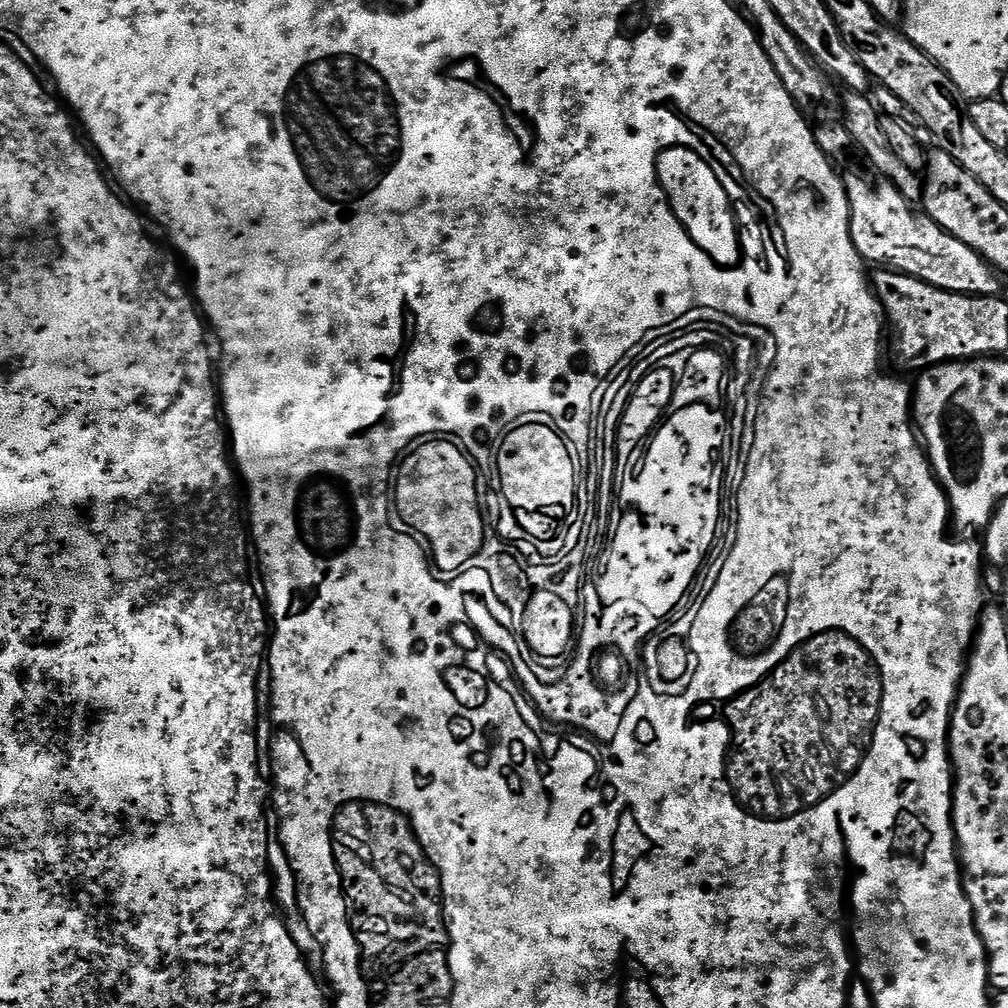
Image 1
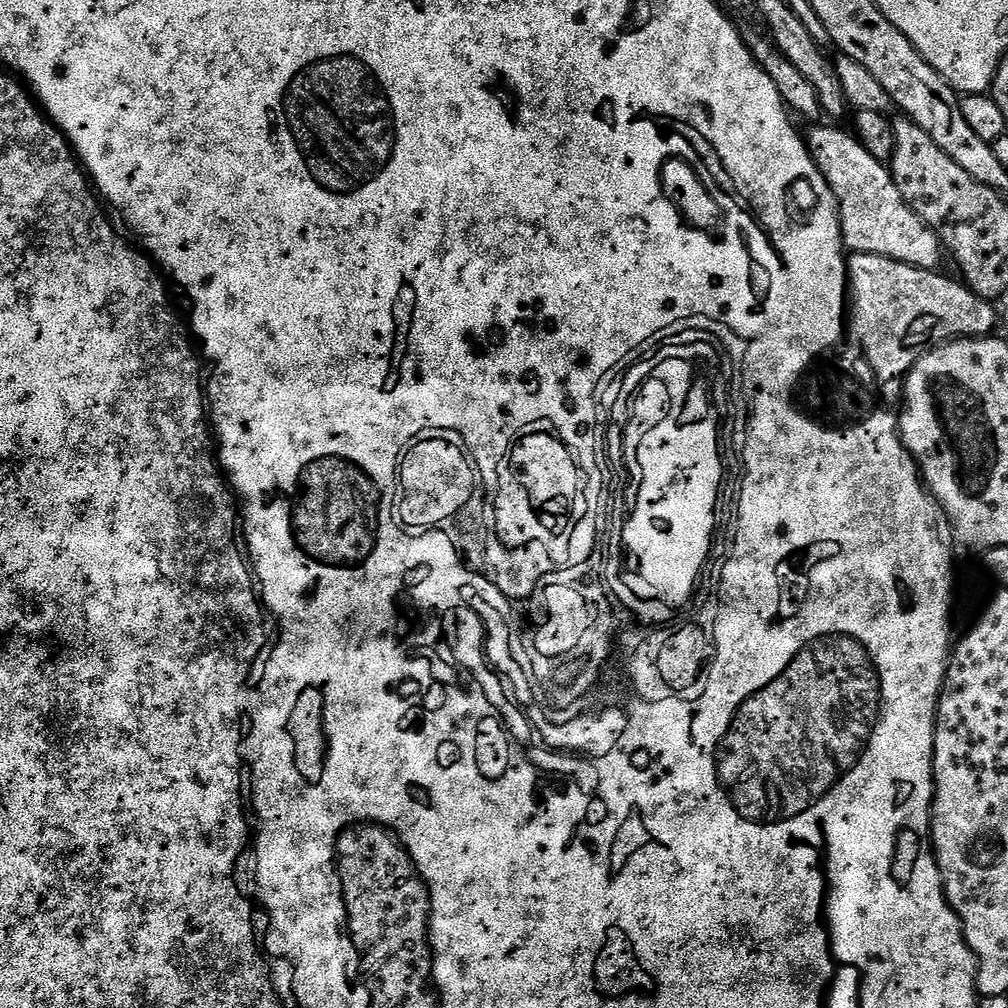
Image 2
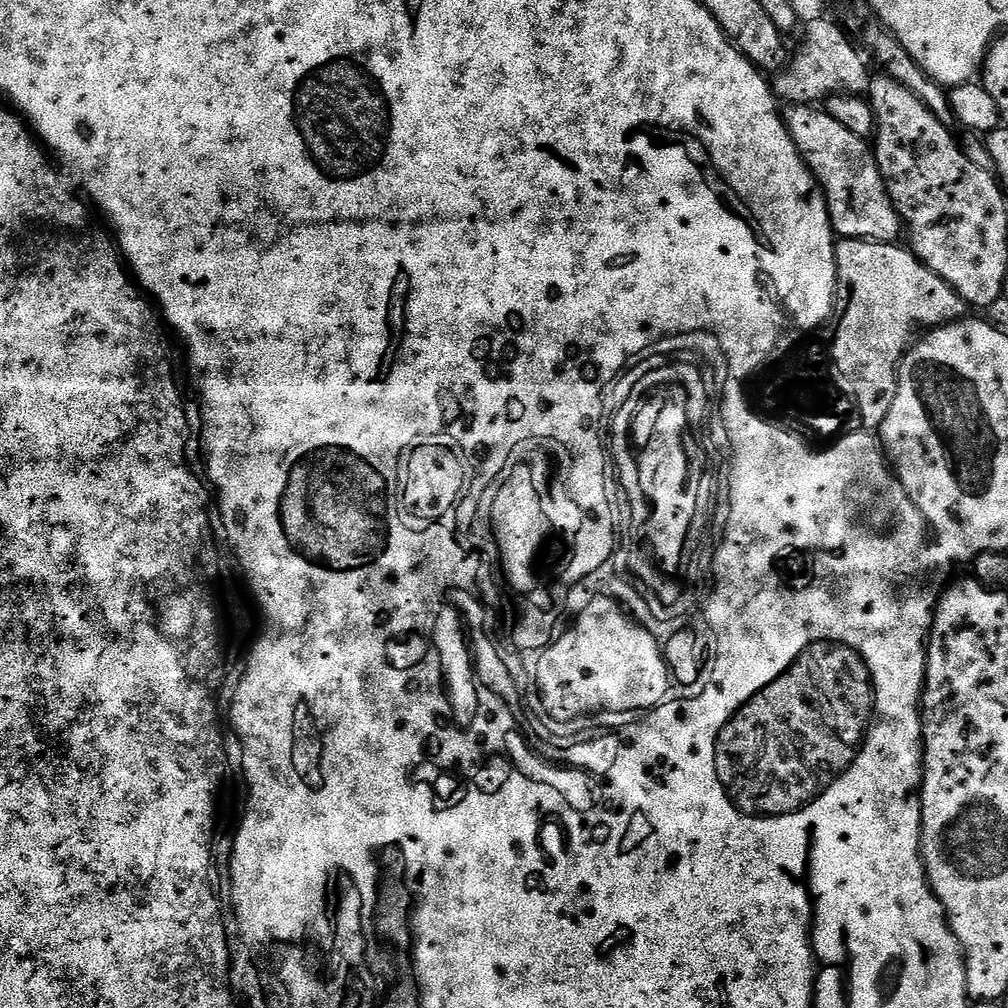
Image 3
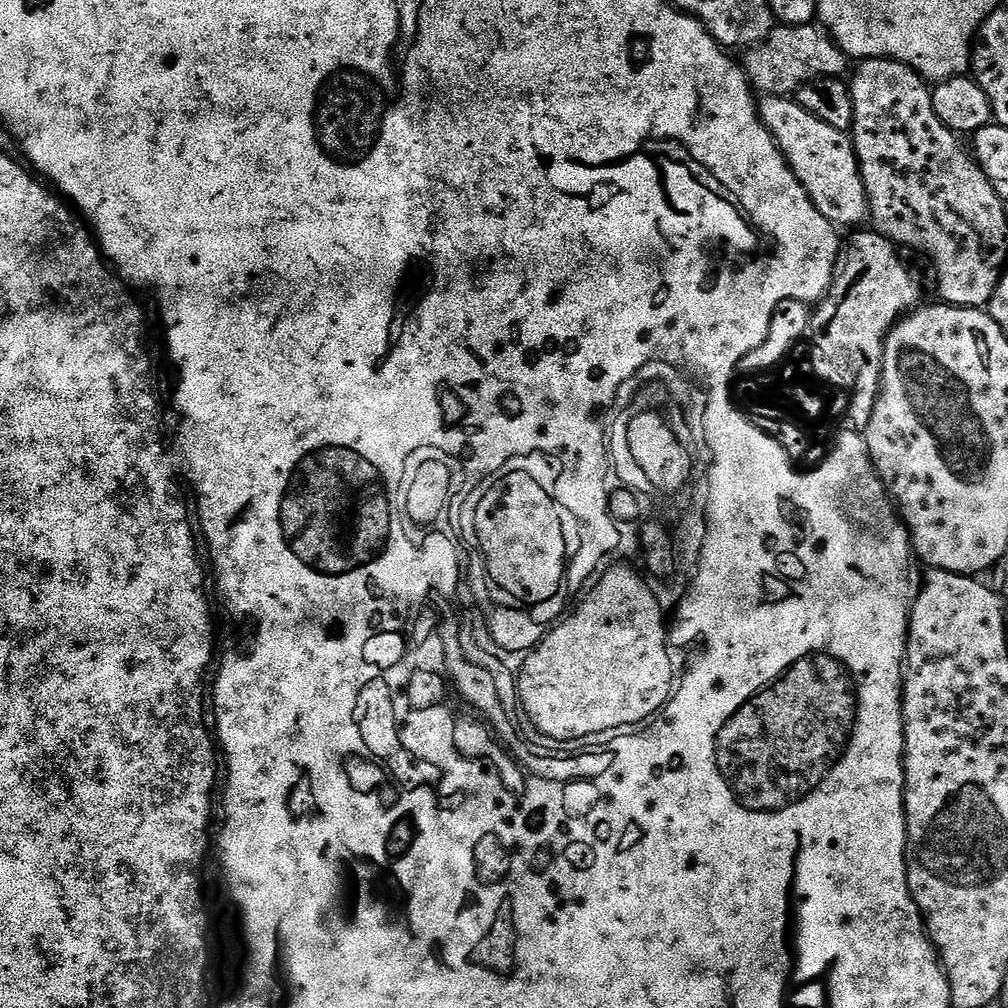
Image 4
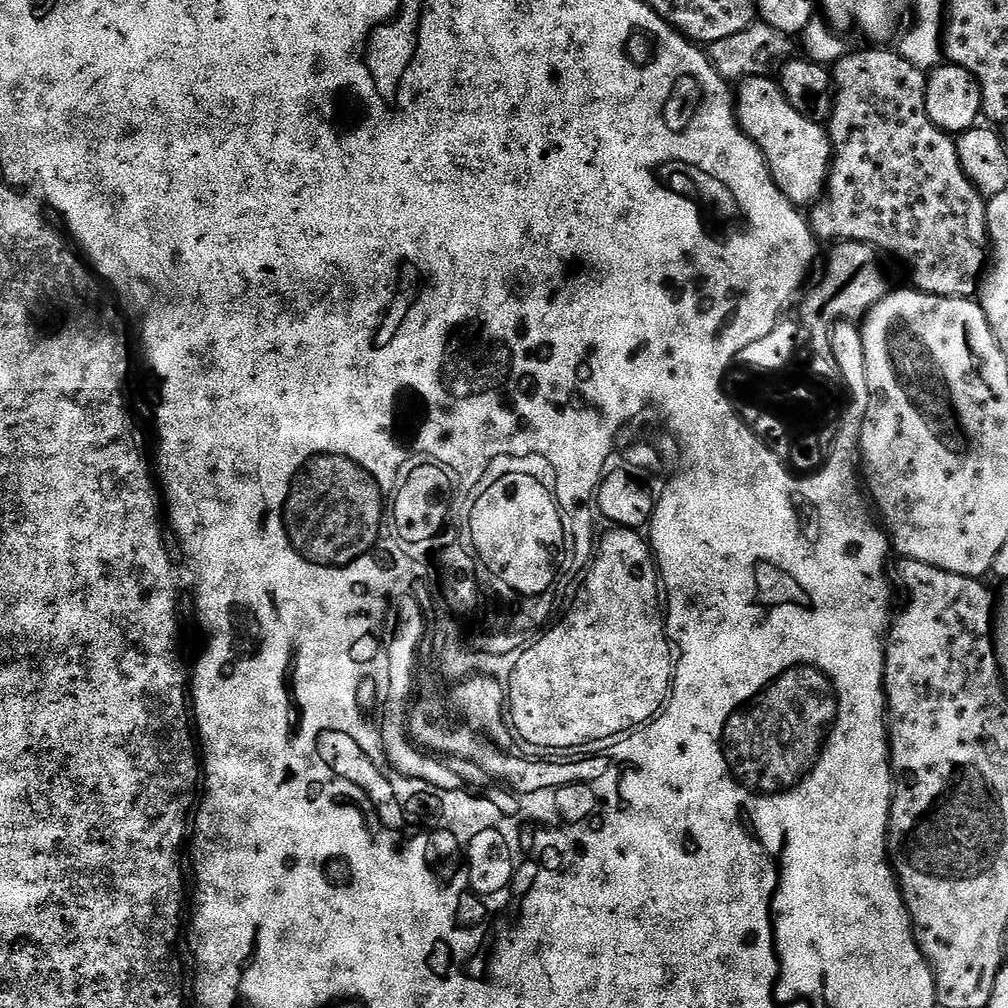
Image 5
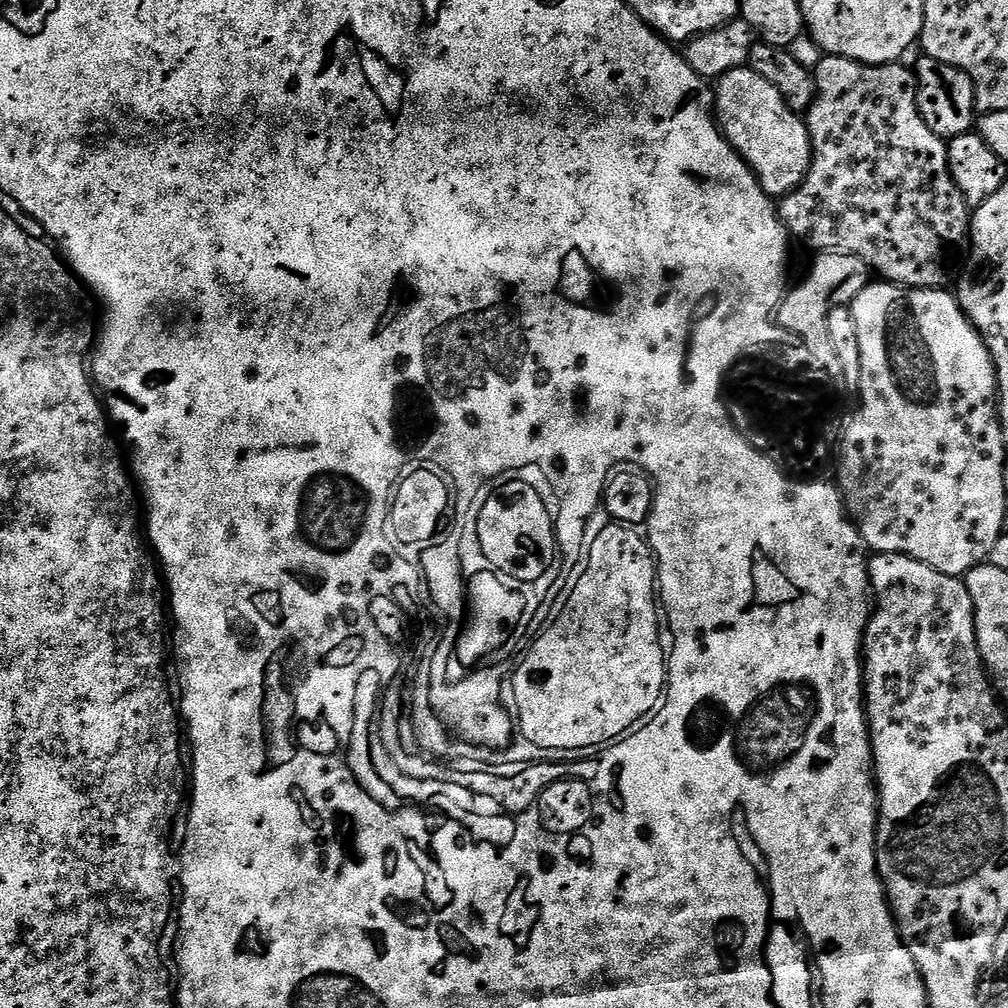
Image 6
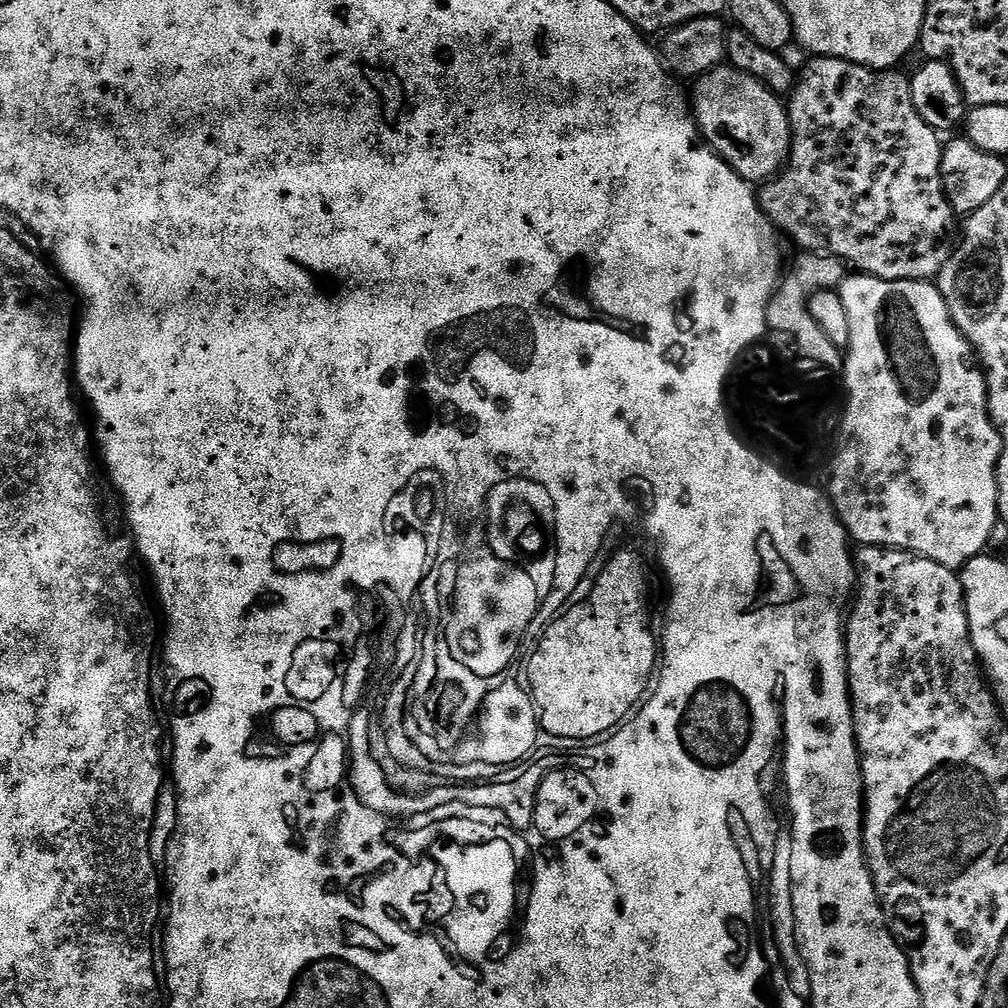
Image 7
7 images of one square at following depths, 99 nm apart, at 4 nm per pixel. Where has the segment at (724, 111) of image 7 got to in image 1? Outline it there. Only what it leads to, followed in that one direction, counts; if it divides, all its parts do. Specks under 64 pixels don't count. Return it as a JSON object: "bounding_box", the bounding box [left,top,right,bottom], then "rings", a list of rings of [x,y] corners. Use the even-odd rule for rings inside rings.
{"bounding_box":[843,172,1002,296],"rings":[[[852,172],[843,177],[844,189],[848,192],[848,205],[850,206],[850,234],[858,254],[869,265],[880,264],[881,269],[901,272],[903,276],[913,276],[935,288],[941,288],[954,294],[967,296],[998,296],[1001,295],[1000,283],[1002,277],[996,269],[989,266],[977,252],[970,250],[966,242],[958,242],[942,226],[938,226],[926,214],[915,212],[913,205],[888,180],[877,179],[877,184],[871,180],[873,177],[859,176]]]}

